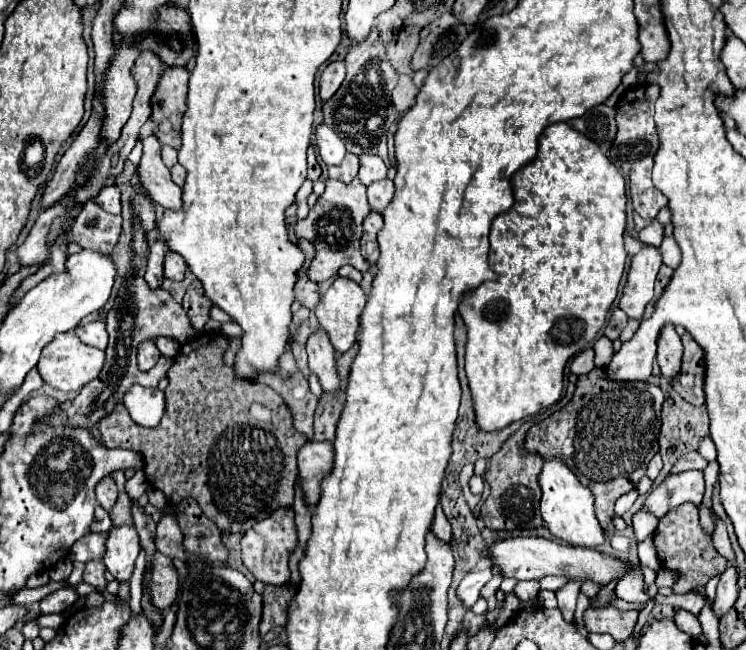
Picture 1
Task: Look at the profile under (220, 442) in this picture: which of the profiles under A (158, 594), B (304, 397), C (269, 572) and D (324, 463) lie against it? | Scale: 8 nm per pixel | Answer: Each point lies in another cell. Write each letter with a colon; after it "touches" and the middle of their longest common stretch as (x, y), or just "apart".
A: apart
B: touches (287, 405)
C: touches (266, 517)
D: touches (296, 459)

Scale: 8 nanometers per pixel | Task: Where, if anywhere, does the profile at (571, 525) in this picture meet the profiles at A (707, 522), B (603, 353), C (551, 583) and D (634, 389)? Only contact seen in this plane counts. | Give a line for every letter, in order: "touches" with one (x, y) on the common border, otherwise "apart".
A: apart
B: apart
C: apart
D: touches (584, 486)

